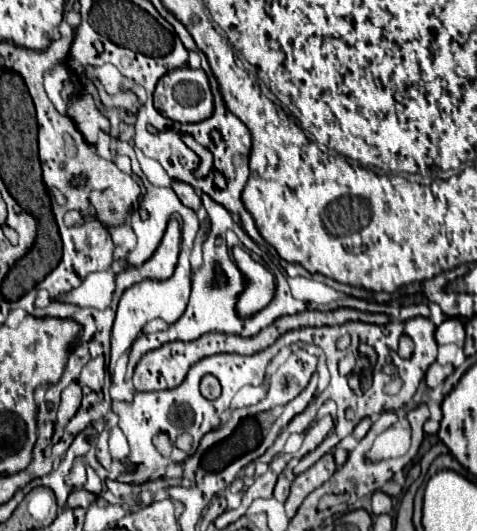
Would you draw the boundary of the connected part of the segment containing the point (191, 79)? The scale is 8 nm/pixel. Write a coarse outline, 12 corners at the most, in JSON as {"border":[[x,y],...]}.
{"border":[[177,68],[153,92],[155,108],[175,122],[213,116],[203,70]]}

